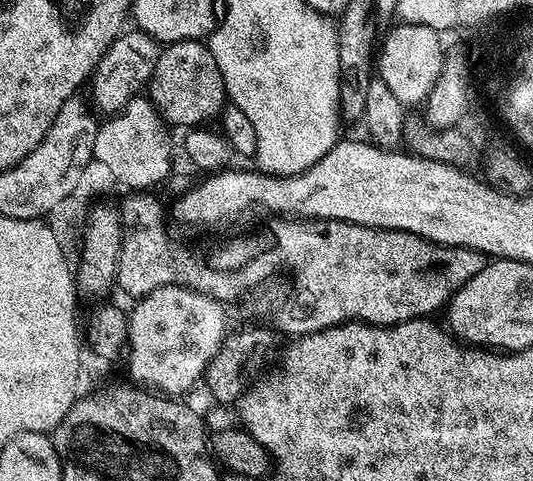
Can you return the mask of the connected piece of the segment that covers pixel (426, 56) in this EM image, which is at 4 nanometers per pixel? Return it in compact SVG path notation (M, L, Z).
M399 23L399 26L383 41L377 49L377 77L387 84L387 89L403 105L426 102L433 83L443 70L445 50L439 42L440 34L424 25Z

